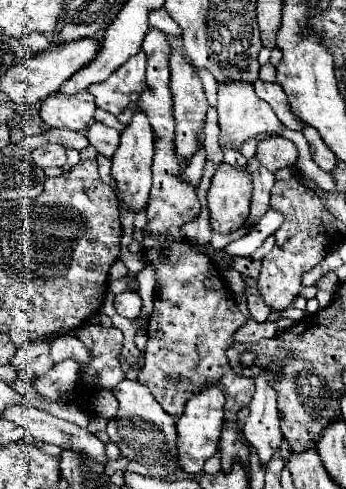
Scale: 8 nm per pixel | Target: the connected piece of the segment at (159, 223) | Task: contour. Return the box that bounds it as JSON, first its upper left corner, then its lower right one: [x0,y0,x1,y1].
[136,27,254,473]

